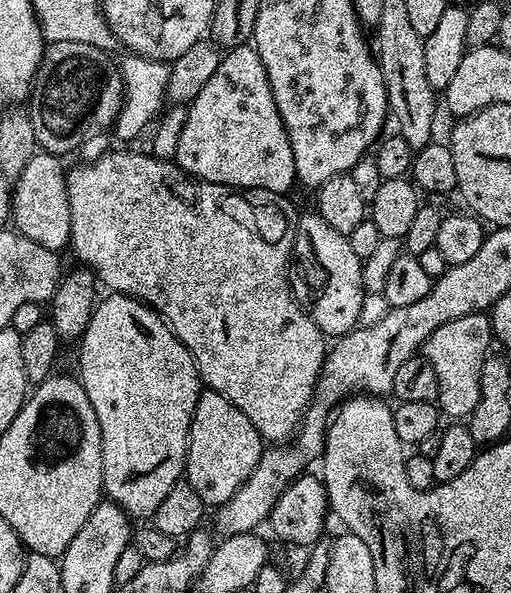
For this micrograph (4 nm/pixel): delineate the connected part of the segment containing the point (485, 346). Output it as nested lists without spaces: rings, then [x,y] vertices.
[[[484,312],[463,315],[463,319],[451,319],[451,323],[443,323],[426,339],[423,356],[431,363],[435,375],[439,379],[439,395],[436,404],[440,412],[449,419],[467,419],[471,411],[475,411],[475,403],[479,403],[479,375],[483,371],[483,363],[490,356],[489,344],[494,344],[495,334],[492,320]]]

